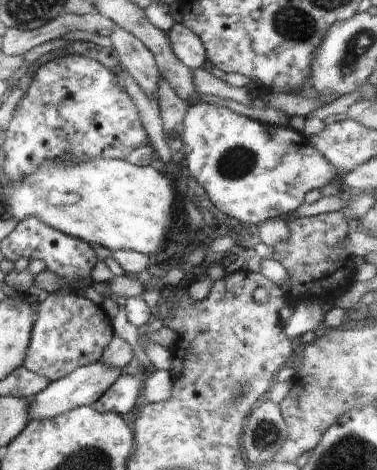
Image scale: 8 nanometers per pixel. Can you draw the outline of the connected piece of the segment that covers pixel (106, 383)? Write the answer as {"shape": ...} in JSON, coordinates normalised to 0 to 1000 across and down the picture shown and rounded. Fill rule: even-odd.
{"shape":[[[241,772],[218,781],[204,781],[191,794],[133,813],[133,819],[85,843],[80,851],[80,891],[101,891],[101,896],[117,896],[117,891],[143,891],[164,879],[180,879],[191,870],[207,870],[207,866],[233,866],[244,857],[255,857],[273,836],[281,836],[297,815],[318,802],[318,785],[308,781],[286,781],[281,772]]]}

